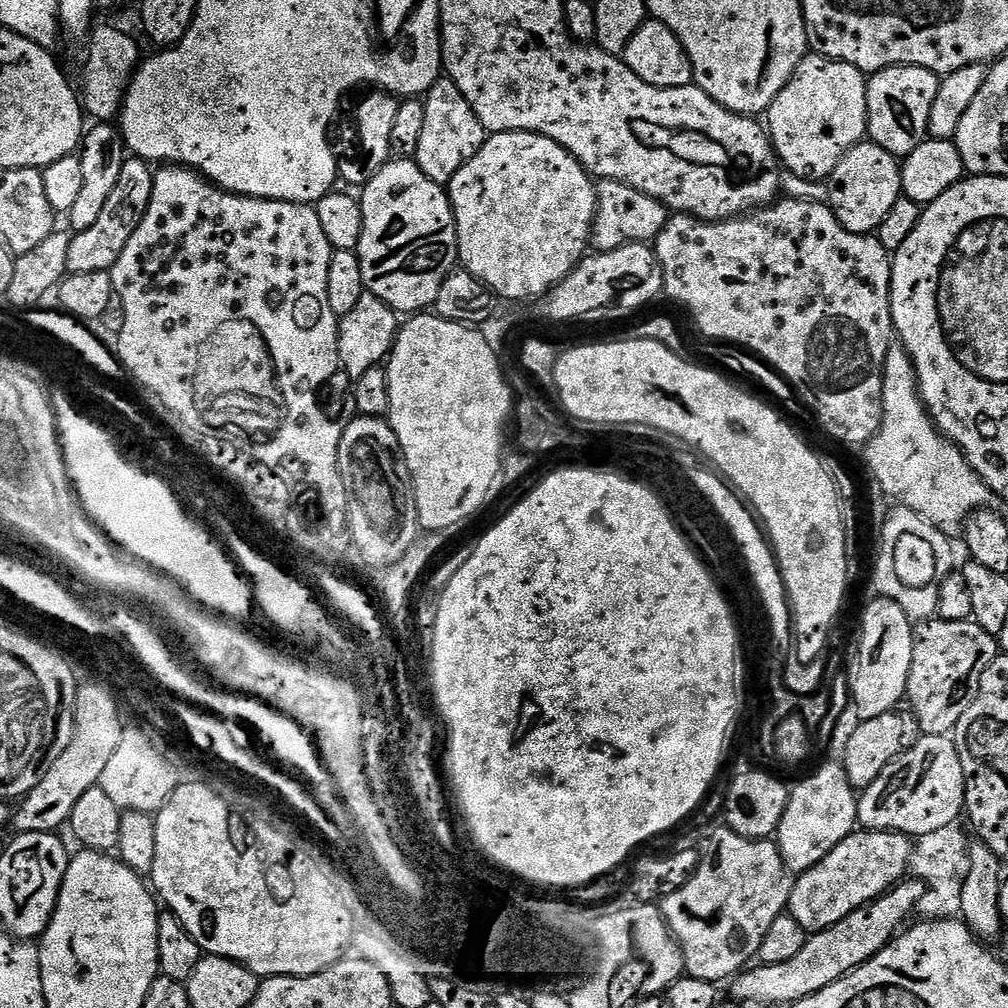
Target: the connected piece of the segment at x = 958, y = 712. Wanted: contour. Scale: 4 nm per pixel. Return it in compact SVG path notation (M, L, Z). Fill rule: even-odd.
M933 618L915 625L914 654L910 662L907 703L912 703L914 724L925 736L946 736L955 733L962 714L976 696L982 674L998 655L997 637L986 634L972 620L950 622Z

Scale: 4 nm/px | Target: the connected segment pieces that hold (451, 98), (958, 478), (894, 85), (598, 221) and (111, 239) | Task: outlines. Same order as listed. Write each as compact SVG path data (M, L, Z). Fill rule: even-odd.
M450 79L436 80L423 97L423 102L426 118L414 159L428 178L447 185L448 181L454 178L454 174L458 174L458 170L462 170L462 166L466 166L466 162L470 162L470 158L478 154L486 139L486 130L478 114L474 114L470 102L466 102L462 90L458 90L458 86L454 86Z
M894 346L888 351L884 363L884 413L880 428L874 439L868 441L866 451L868 451L868 468L872 471L873 478L880 483L879 491L893 501L896 499L897 505L916 512L923 520L935 526L942 535L949 538L959 537L964 531L964 523L968 521L968 517L973 512L989 507L993 499L991 490L972 469L960 447L953 440L949 440L929 416L924 400L920 397L920 386L916 382L916 371L912 360L908 357L908 351L902 346Z
M901 64L871 73L868 82L868 136L871 143L882 146L892 156L909 156L916 147L929 139L930 109L938 94L941 77L935 72Z
M601 179L596 184L596 216L592 220L591 247L596 252L618 250L623 244L648 244L666 226L670 212L661 200L617 180Z
M139 158L125 159L122 166L122 178L118 178L118 186L114 186L114 194L106 202L102 209L102 218L90 226L90 230L82 230L72 236L70 242L70 254L66 258L69 273L109 271L122 258L122 250L126 250L126 242L130 242L130 234L140 224L144 217L144 211L150 206L150 194L152 193L152 178L154 168L149 161Z

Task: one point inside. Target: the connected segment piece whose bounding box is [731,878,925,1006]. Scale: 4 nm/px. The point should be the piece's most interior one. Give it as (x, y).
(828, 956)

